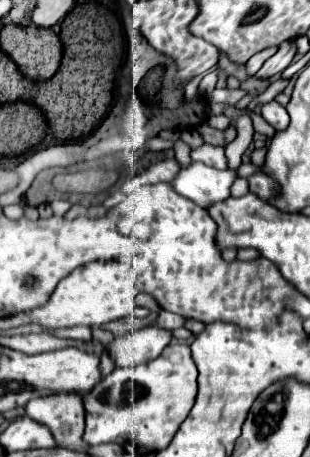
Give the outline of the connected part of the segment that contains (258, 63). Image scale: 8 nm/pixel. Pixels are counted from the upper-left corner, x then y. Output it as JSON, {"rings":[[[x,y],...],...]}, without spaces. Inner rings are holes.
{"rings":[[[272,46],[253,55],[245,65],[248,75],[254,76],[255,73],[262,67],[263,63],[277,51],[278,47]]]}

